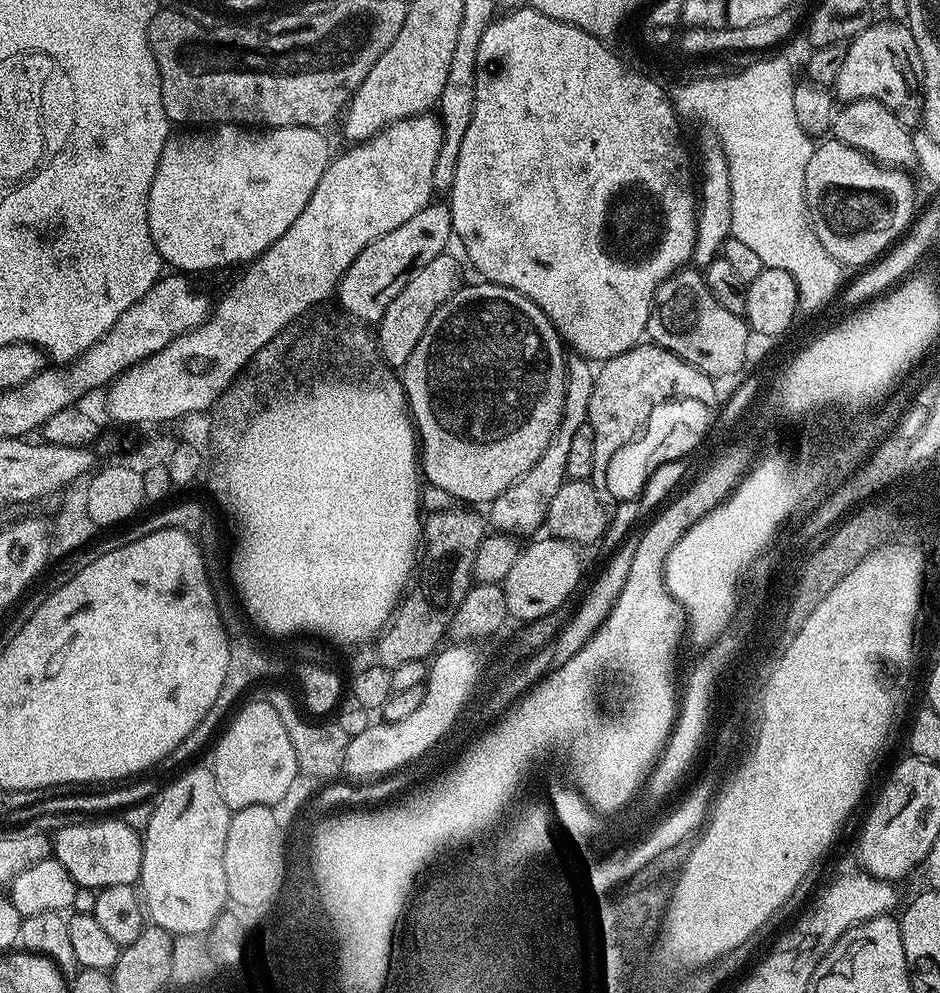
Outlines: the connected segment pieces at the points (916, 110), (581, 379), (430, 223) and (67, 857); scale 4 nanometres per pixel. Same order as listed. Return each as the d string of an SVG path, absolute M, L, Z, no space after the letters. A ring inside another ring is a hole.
M873 22L847 41L844 61L841 63L841 68L836 71L834 92L839 99L841 96L841 101L844 102L882 100L905 126L919 125L924 111L924 97L921 89L917 85L915 88L911 78L907 76L907 56L908 52L910 56L912 34L903 23L888 23L892 24Z
M573 355L567 361L564 369L564 405L562 406L562 418L558 422L558 430L550 438L546 450L498 498L490 502L490 507L486 512L486 520L495 531L505 534L517 534L516 532L532 532L537 527L543 525L544 515L550 506L550 498L558 494L560 487L564 485L566 479L566 457L570 450L574 433L582 430L582 426L588 423L588 410L590 408L590 393L594 390L594 368L584 357Z
M429 202L426 207L410 222L402 222L398 230L390 230L390 234L382 234L362 254L354 258L354 262L346 270L346 274L340 280L338 297L340 304L349 312L351 319L356 322L368 322L372 320L379 322L386 306L398 298L402 286L410 282L410 278L422 266L427 266L429 262L434 262L434 258L445 255L448 239L453 239L452 230L452 210L447 203L436 204Z
M92 818L89 824L68 824L54 832L54 859L66 866L70 878L77 886L99 890L123 884L135 885L142 870L142 836L139 831L131 829L120 818Z

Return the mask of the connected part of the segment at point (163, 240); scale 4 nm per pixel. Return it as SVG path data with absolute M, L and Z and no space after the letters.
M222 124L209 127L207 130L188 130L185 136L173 135L168 145L162 150L162 158L158 162L158 170L154 174L154 182L150 186L150 198L148 199L148 225L150 226L150 238L154 238L154 246L158 250L161 261L168 264L169 269L180 274L193 274L192 272L212 272L215 268L228 268L231 264L247 266L267 250L290 226L294 226L294 218L306 210L322 174L328 168L330 155L328 156L328 140L325 133L318 128L268 128L267 130L253 130L248 126L234 124Z

